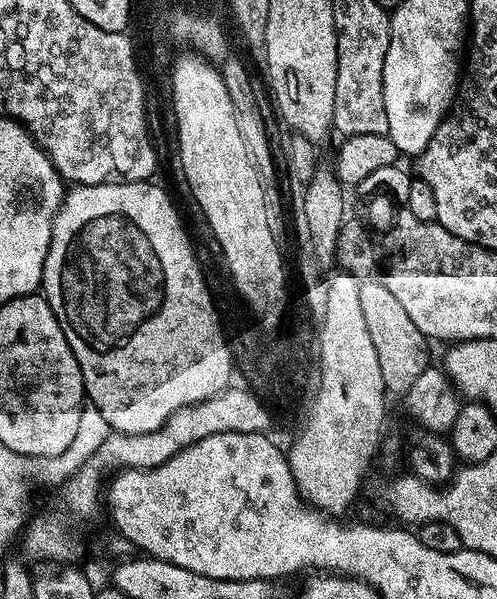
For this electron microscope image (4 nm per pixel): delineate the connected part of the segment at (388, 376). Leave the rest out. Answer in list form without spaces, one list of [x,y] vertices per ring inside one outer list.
[[[365,278],[359,286],[359,303],[363,310],[363,319],[367,322],[367,330],[371,334],[371,343],[379,358],[379,371],[383,373],[386,393],[404,394],[411,390],[411,385],[423,374],[425,368],[430,367],[430,341],[411,322],[411,317],[403,311],[402,304],[396,300],[395,294],[387,290],[387,286],[380,279]]]

